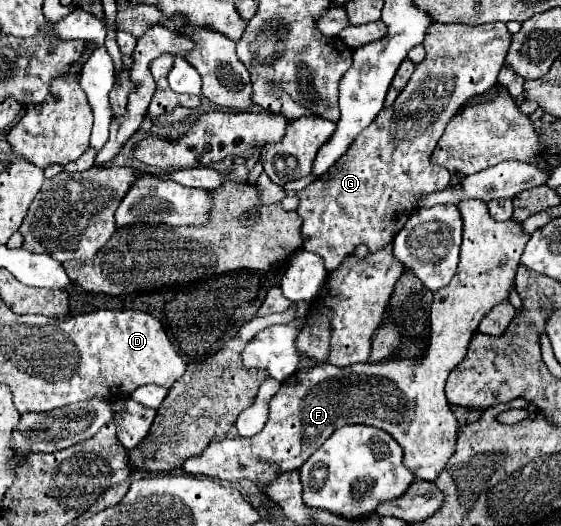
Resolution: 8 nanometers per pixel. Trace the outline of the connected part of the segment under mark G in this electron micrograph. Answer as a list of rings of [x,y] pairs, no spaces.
[[[433,23],[423,41],[427,55],[415,67],[407,87],[401,91],[395,103],[389,109],[383,109],[379,117],[375,117],[375,121],[363,133],[359,133],[359,137],[351,143],[351,149],[347,149],[347,153],[323,177],[297,191],[297,197],[301,199],[297,213],[303,219],[303,249],[317,253],[323,259],[327,273],[333,273],[359,243],[365,243],[371,253],[383,249],[407,223],[421,195],[441,191],[449,185],[451,173],[445,167],[431,165],[429,157],[447,123],[463,107],[463,103],[473,95],[487,93],[497,83],[509,43],[511,33],[507,31],[505,23],[473,27],[459,23]]]

